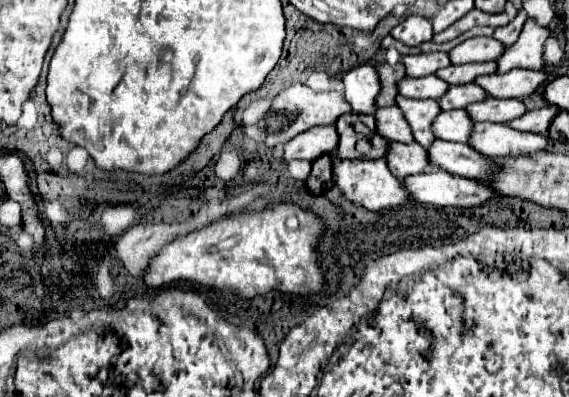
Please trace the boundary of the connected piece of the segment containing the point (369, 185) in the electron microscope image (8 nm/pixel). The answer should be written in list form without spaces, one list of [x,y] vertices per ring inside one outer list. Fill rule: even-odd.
[[[334,159],[334,183],[342,191],[344,199],[348,199],[356,205],[362,205],[370,211],[396,207],[396,205],[402,205],[408,201],[406,195],[402,195],[402,189],[398,187],[398,179],[394,175],[390,175],[390,169],[386,167],[386,159],[374,159],[374,161],[344,159],[342,163],[338,163],[338,159]]]

